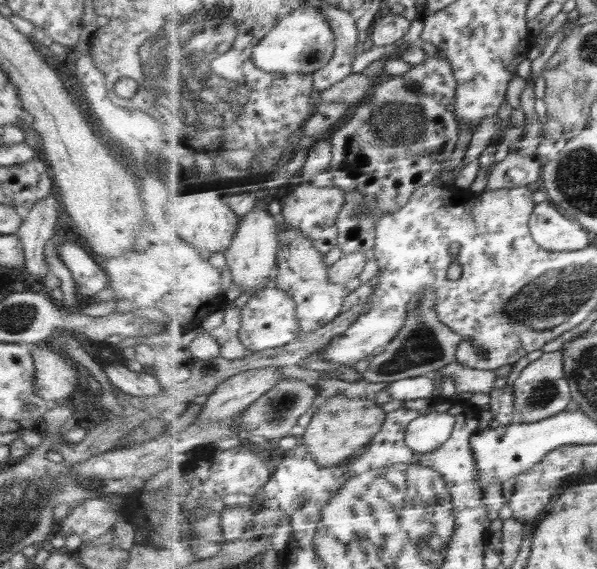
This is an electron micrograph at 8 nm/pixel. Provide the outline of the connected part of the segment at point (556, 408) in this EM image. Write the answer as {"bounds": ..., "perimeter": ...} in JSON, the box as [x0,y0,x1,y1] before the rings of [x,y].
{"bounds":[513,350,573,423],"perimeter":[[[564,350],[545,352],[539,360],[525,367],[513,389],[515,421],[532,423],[566,412],[573,401],[573,396],[565,372]]]}

